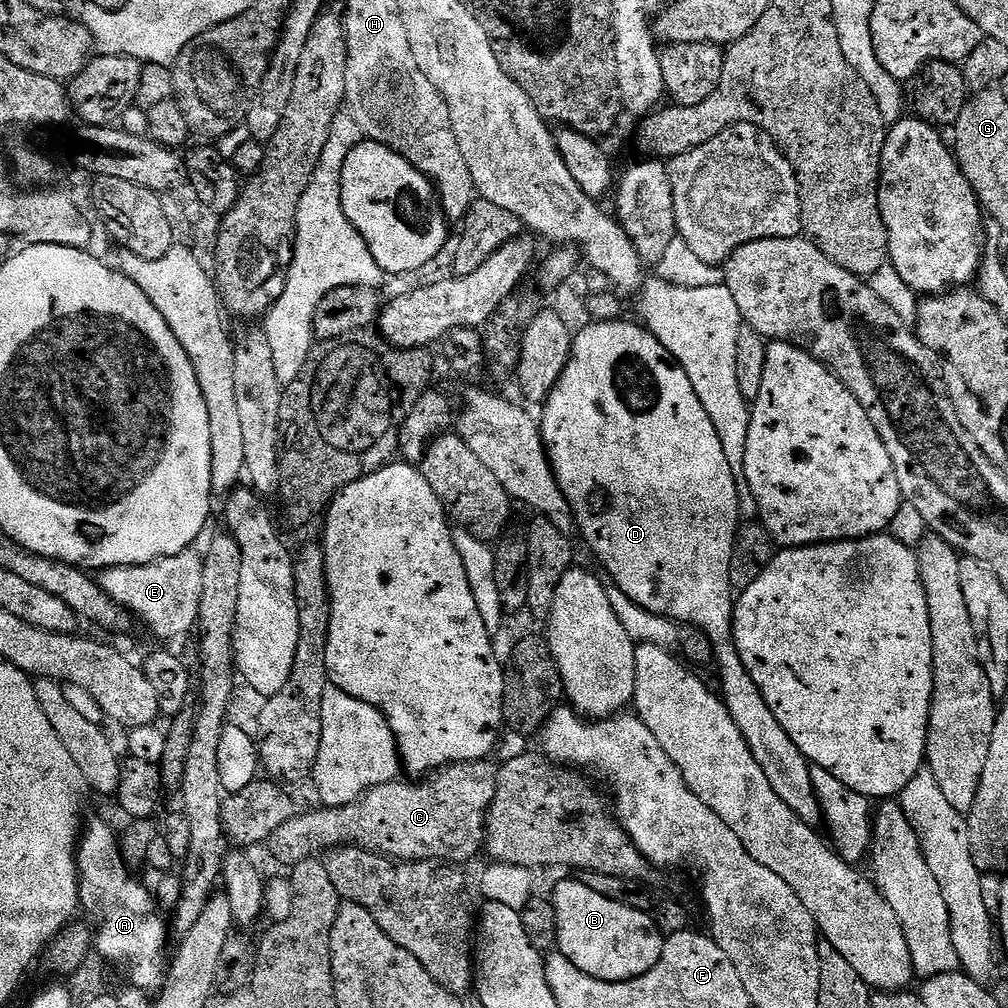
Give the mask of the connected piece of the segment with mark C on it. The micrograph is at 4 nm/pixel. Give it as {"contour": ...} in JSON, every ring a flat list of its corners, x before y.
{"contour":[[485,758,482,760,463,760,461,764,449,764,429,775,427,778,397,778,386,782,384,785,376,785,367,792,362,793,356,800,346,805,338,805,336,807,317,806,313,812,302,811,290,817,286,822,282,822,274,832,268,836,266,840,266,847,272,851,272,856,280,864,291,866,309,859,313,855,312,848,320,848,319,850,327,850,330,848,337,848,340,845,356,845,359,848,371,849,375,853,389,857,396,862,401,861,439,861,451,862,453,865,463,865,463,860,472,860,486,844,486,817,488,815,488,808,494,802,494,794,496,793,496,773,498,771,497,765,491,759]]}

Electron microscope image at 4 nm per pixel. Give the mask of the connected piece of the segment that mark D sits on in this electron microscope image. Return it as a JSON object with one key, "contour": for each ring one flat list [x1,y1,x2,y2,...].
{"contour":[[627,318,597,320,588,322,581,332,575,333,570,358,566,362,564,372,558,378,554,390,542,405,544,417,541,415,538,420,540,435,544,437,544,448,548,451,548,460,558,478,562,494,566,498,570,510,576,516,579,535,584,535,589,550,596,555,597,562,608,571,607,579,614,587,622,590,622,594,626,594,626,598,630,598,638,606,659,616,675,620,681,626,692,624,695,628,701,628,706,634,706,638,710,638,715,667,720,667,719,695,724,701,726,710,730,710,730,718,734,718,734,726,738,726,738,730,742,730,742,738,746,738,746,746,750,746,750,754,754,754,754,762,758,762,758,766,762,766,762,774,766,774,770,786,774,786,774,794,778,794,778,798,782,798,782,802,786,802,786,806,790,806,792,813,803,824,819,825,822,813,812,781,813,765,802,754,802,750,798,750,798,746,794,746,790,734,786,734,786,730,782,730,778,718,774,718,773,712,770,711,770,706,766,706,766,698,762,698,762,690,758,690,758,686,754,686,754,678,750,678,736,649,736,643,732,640,734,589,730,582,730,558,734,554,736,530,742,523,738,506,738,486,734,482,734,470,730,470,730,462,726,459,726,450,722,450,722,441,718,438,718,430,714,430,714,422,710,422,710,414,706,414,702,402,698,402,698,394,694,394,694,386,690,382,690,378,686,378,686,370,682,370,682,366,670,354,670,350,666,350,666,346,662,346,662,342,658,342,654,333,648,331,643,323,635,323,631,324]]}

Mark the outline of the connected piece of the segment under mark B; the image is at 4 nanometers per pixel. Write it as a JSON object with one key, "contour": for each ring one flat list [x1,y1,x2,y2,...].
{"contour":[[583,879,562,881,556,888,556,896,551,897,551,902,556,908,558,918,556,935,558,951,566,958,570,958,570,962,574,962,578,970,599,980,617,984,623,980,645,976,660,960,665,937,656,929,656,921,649,913,639,912,622,902,598,894]]}

